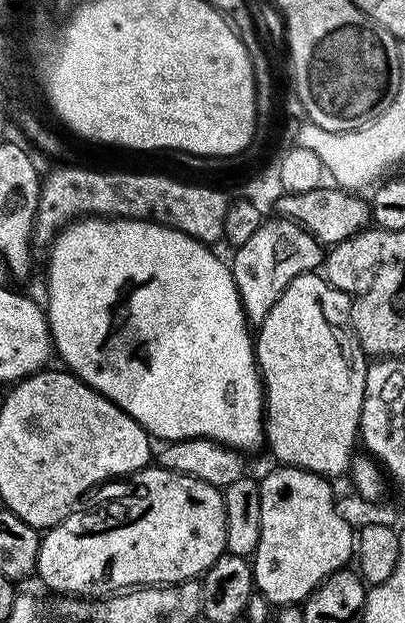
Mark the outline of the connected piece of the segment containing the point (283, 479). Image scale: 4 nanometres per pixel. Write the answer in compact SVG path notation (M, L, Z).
M279 464L278 469L274 469L266 478L261 478L259 493L260 493L260 539L258 546L256 547L254 554L252 556L252 564L254 566L254 588L266 601L271 601L274 607L284 606L284 605L297 605L305 601L306 596L316 588L316 586L322 584L322 582L327 581L337 569L347 568L350 556L353 558L356 553L356 533L352 528L350 530L350 525L345 521L344 518L338 514L338 509L334 506L334 489L327 478L321 477L318 473L313 473L307 469L297 469L295 465L284 465Z

